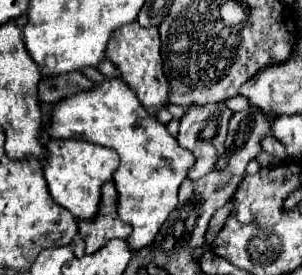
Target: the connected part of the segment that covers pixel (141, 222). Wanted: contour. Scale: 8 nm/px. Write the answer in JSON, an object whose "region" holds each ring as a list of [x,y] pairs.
{"region":[[[120,78],[98,84],[94,92],[82,92],[60,100],[58,106],[54,106],[48,134],[52,138],[78,138],[94,144],[108,144],[118,152],[120,166],[114,172],[118,218],[132,226],[126,244],[132,250],[150,246],[166,222],[166,216],[174,210],[174,204],[178,204],[178,188],[194,164],[194,154],[182,148],[178,140],[142,108],[134,92]]]}

